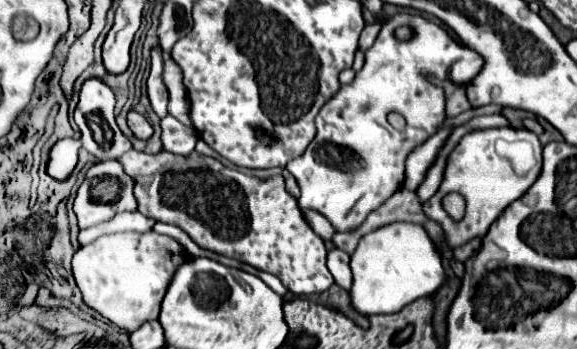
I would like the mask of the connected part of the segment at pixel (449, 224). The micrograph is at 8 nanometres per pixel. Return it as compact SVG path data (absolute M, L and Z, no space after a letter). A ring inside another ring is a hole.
M489 128L465 134L447 158L443 182L435 196L423 204L427 218L441 224L445 232L445 244L455 250L473 238L483 238L491 224L501 216L501 212L517 198L521 198L527 188L537 180L542 168L543 146L538 136L525 128ZM449 192L459 192L467 200L467 212L461 222L447 216L441 200Z

